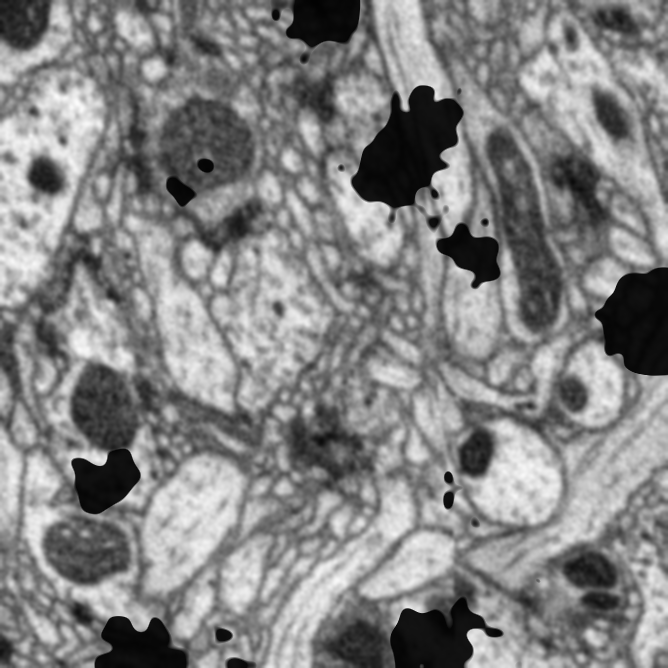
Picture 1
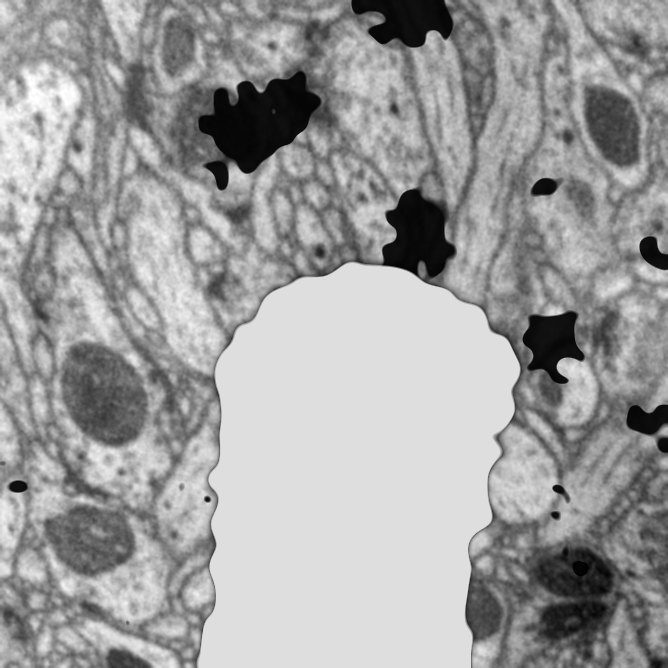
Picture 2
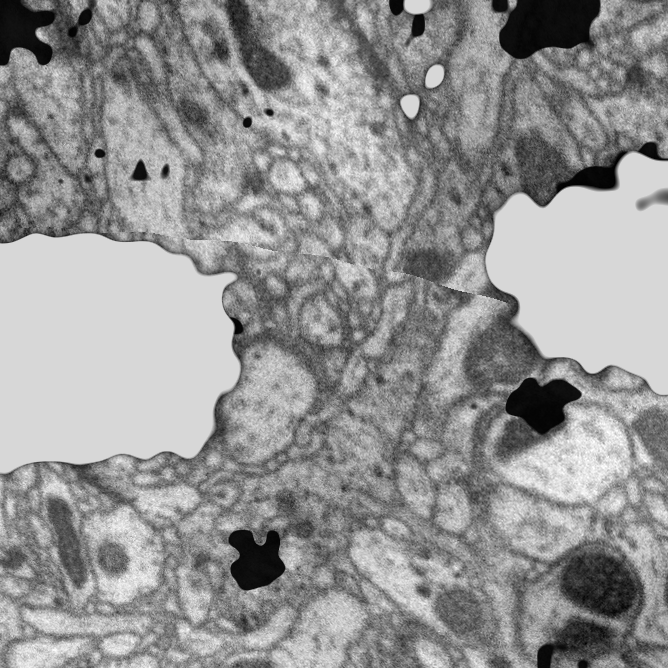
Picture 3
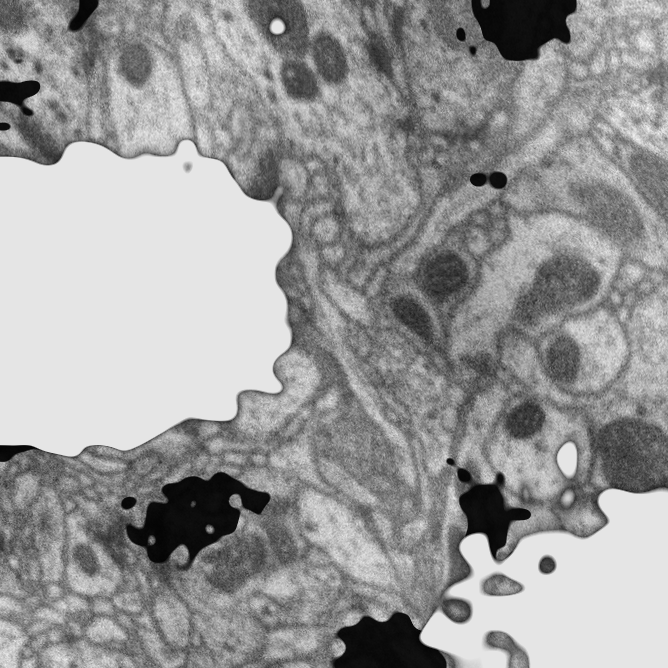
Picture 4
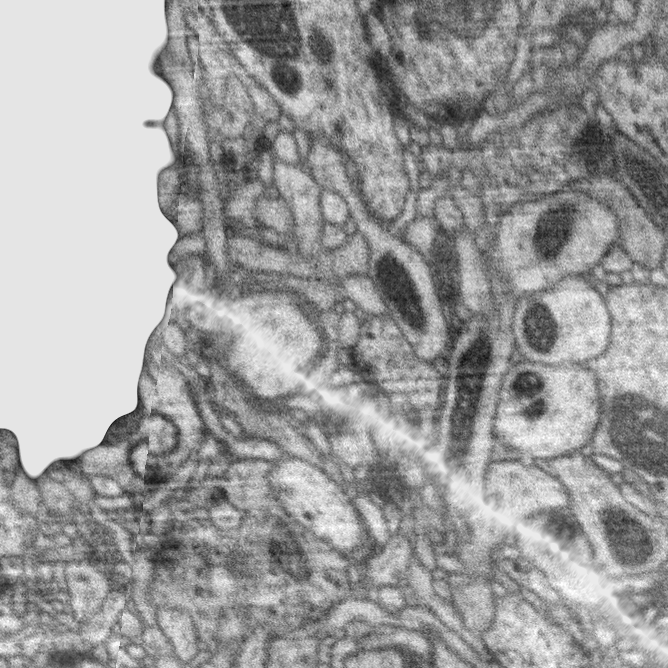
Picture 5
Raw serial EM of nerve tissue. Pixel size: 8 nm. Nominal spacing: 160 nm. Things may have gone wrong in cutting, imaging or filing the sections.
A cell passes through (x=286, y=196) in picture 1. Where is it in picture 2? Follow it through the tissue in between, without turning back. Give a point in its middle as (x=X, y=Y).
(x=307, y=232)

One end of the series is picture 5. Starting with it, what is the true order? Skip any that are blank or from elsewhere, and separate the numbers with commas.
5, 4, 3, 2, 1

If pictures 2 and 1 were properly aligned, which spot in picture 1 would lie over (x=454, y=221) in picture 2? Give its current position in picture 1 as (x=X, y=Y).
(x=452, y=206)

